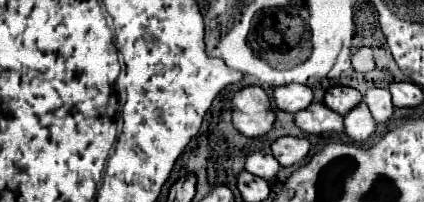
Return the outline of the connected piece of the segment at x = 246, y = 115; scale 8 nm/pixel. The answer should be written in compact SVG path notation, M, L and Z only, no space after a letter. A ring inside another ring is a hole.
M246 85L232 97L232 125L246 137L262 137L274 125L268 93L258 85Z

